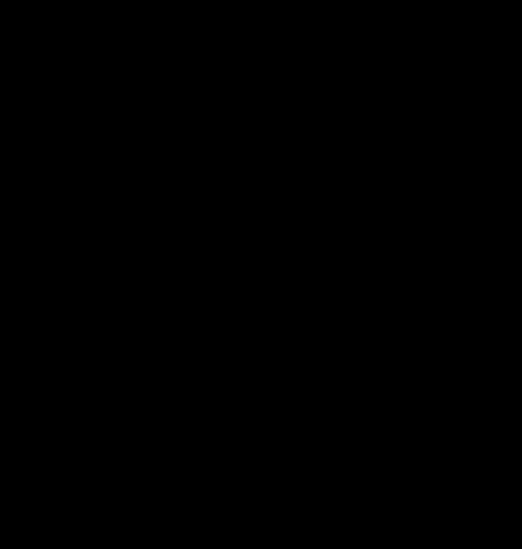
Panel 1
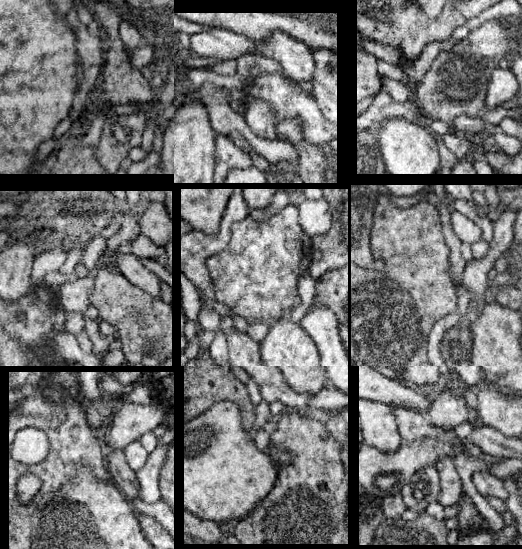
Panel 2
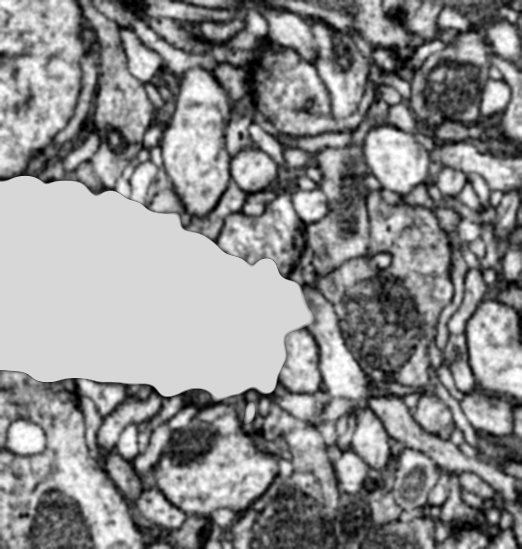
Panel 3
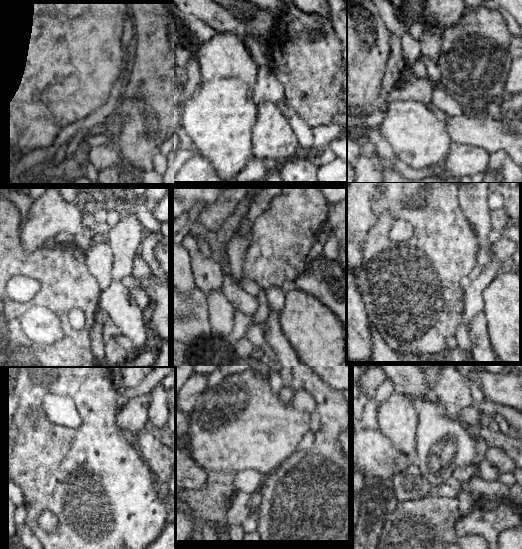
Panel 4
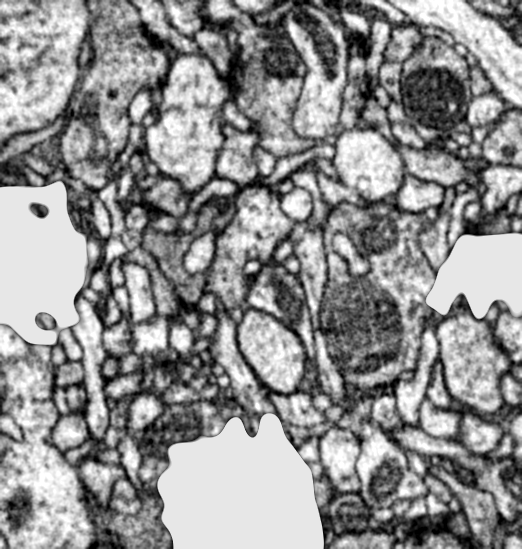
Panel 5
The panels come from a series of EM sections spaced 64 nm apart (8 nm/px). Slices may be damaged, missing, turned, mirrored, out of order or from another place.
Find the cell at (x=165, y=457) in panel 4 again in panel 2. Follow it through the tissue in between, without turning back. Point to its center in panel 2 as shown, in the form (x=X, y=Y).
(x=124, y=478)

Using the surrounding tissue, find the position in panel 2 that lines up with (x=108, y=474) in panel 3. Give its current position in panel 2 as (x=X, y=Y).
(x=116, y=479)

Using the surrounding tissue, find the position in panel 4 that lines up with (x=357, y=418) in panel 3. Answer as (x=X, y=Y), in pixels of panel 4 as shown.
(x=384, y=395)

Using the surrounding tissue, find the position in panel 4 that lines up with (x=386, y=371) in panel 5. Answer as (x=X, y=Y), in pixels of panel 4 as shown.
(x=432, y=334)

